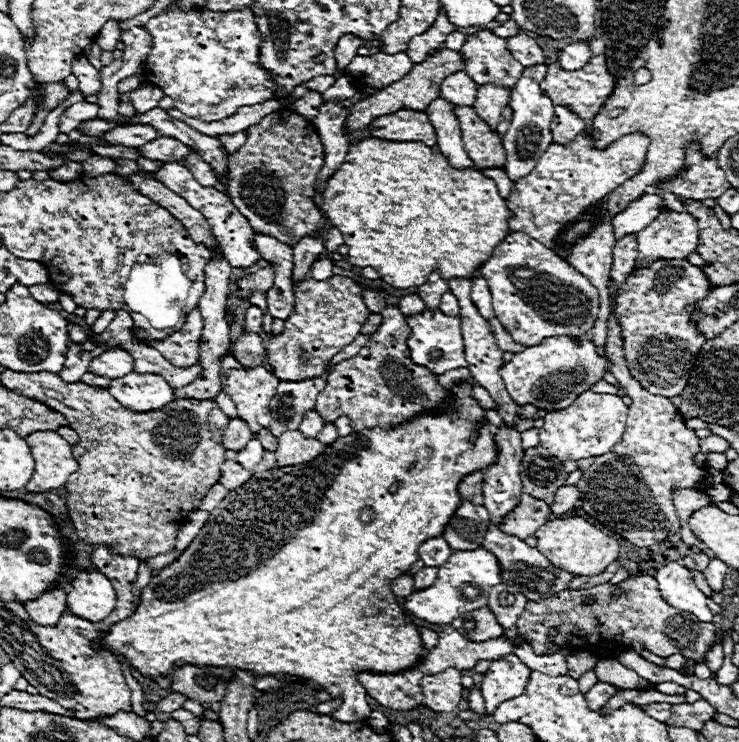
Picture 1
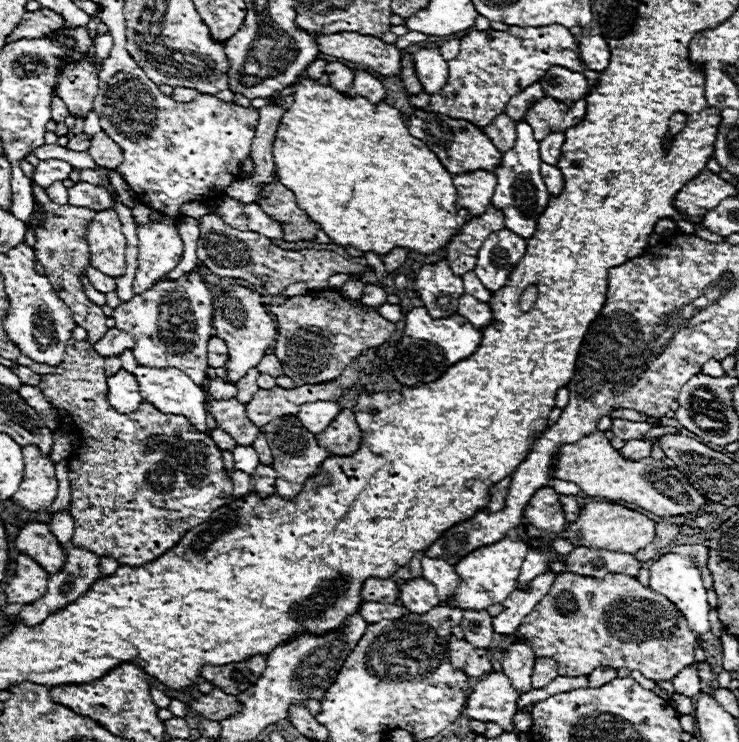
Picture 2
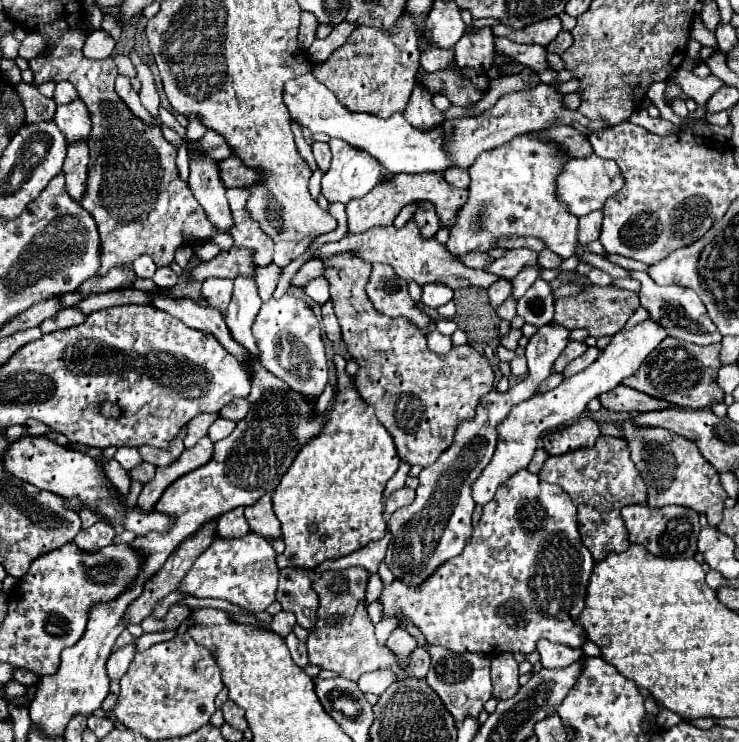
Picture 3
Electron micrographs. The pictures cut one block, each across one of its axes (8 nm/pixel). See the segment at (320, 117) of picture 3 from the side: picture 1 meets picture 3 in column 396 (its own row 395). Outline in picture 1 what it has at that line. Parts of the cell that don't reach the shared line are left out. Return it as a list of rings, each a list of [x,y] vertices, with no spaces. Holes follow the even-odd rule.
[[[126,374],[124,378],[112,380],[108,386],[110,394],[132,412],[160,410],[174,400],[170,384],[158,374]]]

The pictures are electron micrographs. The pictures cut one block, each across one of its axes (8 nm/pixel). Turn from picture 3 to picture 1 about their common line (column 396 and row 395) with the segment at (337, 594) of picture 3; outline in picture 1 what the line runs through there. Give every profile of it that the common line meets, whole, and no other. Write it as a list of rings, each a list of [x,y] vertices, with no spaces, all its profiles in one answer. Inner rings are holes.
[[[658,260],[650,268],[642,268],[636,276],[630,274],[626,278],[616,300],[616,314],[624,338],[624,356],[630,374],[650,394],[666,398],[682,394],[690,368],[706,342],[706,338],[698,336],[696,328],[688,322],[684,306],[704,300],[710,286],[706,274],[688,260]]]

